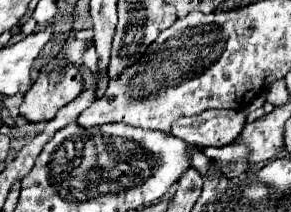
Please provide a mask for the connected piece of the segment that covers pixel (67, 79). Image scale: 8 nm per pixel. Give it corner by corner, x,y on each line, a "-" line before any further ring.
53,58
39,70
39,78
25,94
19,112
31,122
47,122
81,90
83,78
77,66
67,58

